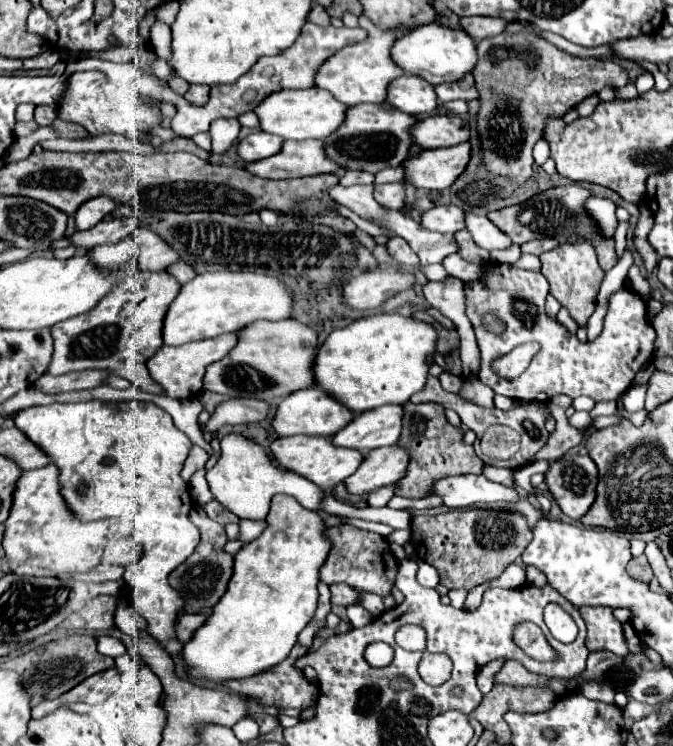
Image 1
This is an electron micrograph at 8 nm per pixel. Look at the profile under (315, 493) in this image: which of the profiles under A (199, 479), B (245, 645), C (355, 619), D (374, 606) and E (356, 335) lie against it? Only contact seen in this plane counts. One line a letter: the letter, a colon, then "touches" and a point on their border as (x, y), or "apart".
A: touches (209, 486)
B: touches (293, 497)
C: apart
D: apart
E: apart

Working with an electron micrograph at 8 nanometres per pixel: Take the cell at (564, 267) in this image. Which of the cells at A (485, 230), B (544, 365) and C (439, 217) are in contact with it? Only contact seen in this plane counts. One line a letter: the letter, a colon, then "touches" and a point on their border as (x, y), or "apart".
A: apart
B: touches (546, 280)
C: apart

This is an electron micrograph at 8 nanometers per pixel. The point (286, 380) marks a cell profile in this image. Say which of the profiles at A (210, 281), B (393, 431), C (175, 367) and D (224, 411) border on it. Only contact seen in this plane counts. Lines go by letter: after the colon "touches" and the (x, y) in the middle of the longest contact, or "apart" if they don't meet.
A: touches (265, 320)
B: apart
C: touches (218, 361)
D: touches (252, 397)

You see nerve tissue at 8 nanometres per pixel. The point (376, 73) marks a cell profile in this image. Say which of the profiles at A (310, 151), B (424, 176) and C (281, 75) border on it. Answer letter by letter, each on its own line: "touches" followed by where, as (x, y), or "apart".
A: apart
B: apart
C: touches (340, 49)

